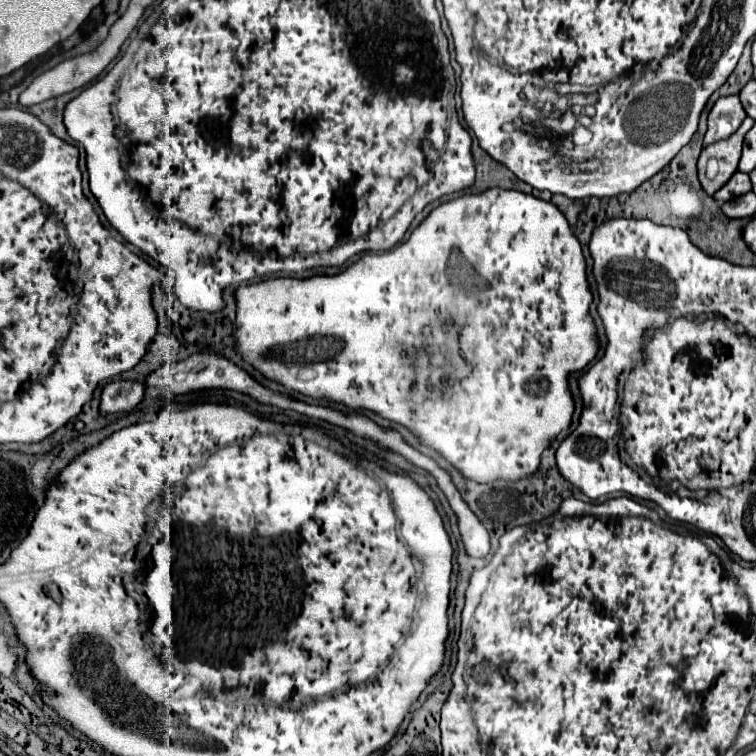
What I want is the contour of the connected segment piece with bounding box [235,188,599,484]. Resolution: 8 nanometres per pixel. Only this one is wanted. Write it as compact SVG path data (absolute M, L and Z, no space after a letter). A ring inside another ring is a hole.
M485 190L481 194L465 194L459 196L455 200L449 200L441 206L437 206L415 230L413 234L399 244L397 248L383 252L383 254L365 254L361 260L357 260L353 266L349 266L349 270L335 274L335 276L311 276L305 280L297 280L297 278L269 278L269 280L261 280L261 282L253 282L253 284L245 284L237 290L237 348L243 354L243 358L253 364L259 372L263 372L267 378L281 382L283 386L301 392L305 396L313 396L313 399L319 401L333 401L336 404L343 404L349 410L375 410L377 415L384 419L388 419L400 424L405 424L409 428L413 428L415 432L421 430L421 436L431 436L431 440L435 442L435 448L455 466L461 470L461 474L465 478L477 480L477 482L493 482L493 480L519 480L521 476L531 476L537 468L539 468L539 460L541 460L541 452L551 444L551 440L567 430L571 426L571 416L573 416L573 398L571 392L567 390L567 376L573 370L581 370L585 368L599 350L599 342L595 336L595 324L589 316L589 304L591 304L591 292L589 292L589 284L587 284L587 276L585 276L585 258L581 252L581 244L575 240L573 230L569 228L565 216L559 212L559 208L551 202L539 200L535 196L523 194L519 190ZM455 296L473 296L471 302L471 312L463 314L463 304L455 304L453 308L453 316L447 320L447 300L455 302ZM441 324L449 324L449 326L457 326L457 342L459 342L459 354L457 354L457 342L453 338L449 338L449 332L437 334L433 338L433 342L425 348L425 358L419 356L417 358L417 370L421 370L421 376L427 380L435 380L435 376L441 376L441 370L445 368L445 374L441 376L439 388L447 390L443 398L437 398L435 392L429 388L427 396L423 402L415 402L413 400L413 392L415 392L415 380L417 380L417 372L413 368L415 364L415 352L413 348L419 348L421 344L427 344L429 334L425 330L433 328L433 326L441 326ZM459 360L465 360L469 364L469 374L463 380L451 380L455 368L459 366Z

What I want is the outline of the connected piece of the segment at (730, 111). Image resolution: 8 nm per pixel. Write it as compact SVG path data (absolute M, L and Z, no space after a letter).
M721 96L709 110L703 146L709 146L709 144L729 138L733 132L737 132L737 128L745 120L745 116L747 114L741 106L739 96Z

